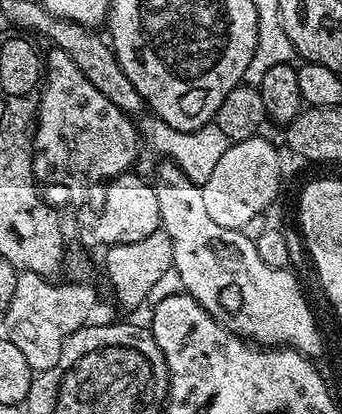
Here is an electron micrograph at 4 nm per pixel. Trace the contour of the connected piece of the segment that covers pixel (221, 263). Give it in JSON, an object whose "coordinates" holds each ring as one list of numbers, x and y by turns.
{"coordinates":[[162,161,158,167,156,183,161,230,165,231,172,241,173,270,180,273,183,292,191,295,224,329,242,339,268,347,292,347,302,355,318,357,322,351,322,335,314,324,310,303,298,284,299,276,293,270,284,267,272,269,272,265,268,265,260,258,260,253,256,253,253,239,244,237,241,229,228,229,224,225,216,225,216,221,208,217,201,186,190,181,177,164]]}

